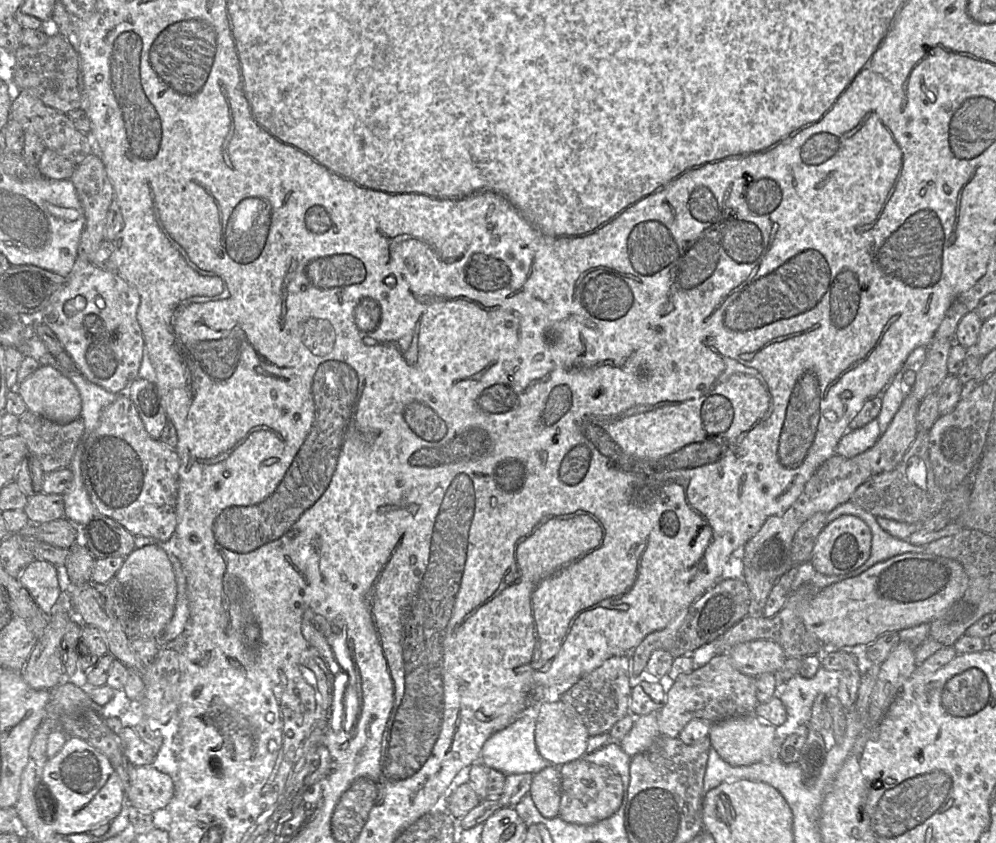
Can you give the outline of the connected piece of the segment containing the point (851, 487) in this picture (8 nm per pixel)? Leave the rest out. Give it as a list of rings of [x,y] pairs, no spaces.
[[[908,393],[885,433],[871,448],[852,458],[835,454],[822,463],[790,508],[781,516],[770,516],[758,533],[744,545],[745,567],[766,573],[776,580],[786,574],[793,567],[791,546],[794,535],[804,522],[816,513],[828,514],[849,502],[861,484],[877,474],[894,470],[901,463],[918,433],[916,415],[920,402]]]

